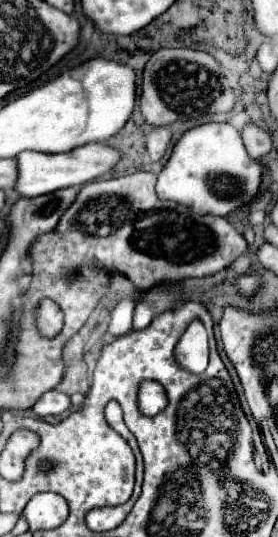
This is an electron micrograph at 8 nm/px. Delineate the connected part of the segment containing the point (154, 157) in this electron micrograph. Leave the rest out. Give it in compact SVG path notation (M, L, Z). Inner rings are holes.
M154 127L150 133L146 133L146 149L150 155L150 161L160 161L172 141L170 127Z

